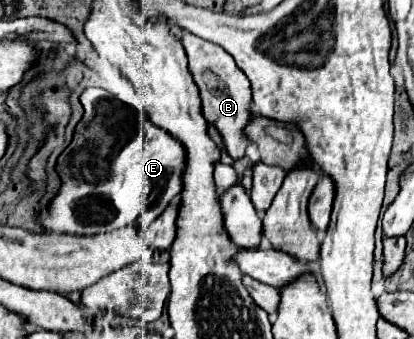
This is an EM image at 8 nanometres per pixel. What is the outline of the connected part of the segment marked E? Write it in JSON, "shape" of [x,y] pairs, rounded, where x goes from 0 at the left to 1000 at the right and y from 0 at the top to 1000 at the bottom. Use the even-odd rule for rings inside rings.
{"shape":[[[203,263],[193,280],[203,339],[179,381],[164,434],[135,469],[145,552],[111,617],[92,634],[92,658],[111,681],[169,693],[237,693],[319,664],[338,634],[353,658],[372,652],[401,605],[435,569],[435,499],[444,499],[444,434],[401,386],[367,369],[348,333],[333,339],[319,316],[290,304],[251,263]]]}

